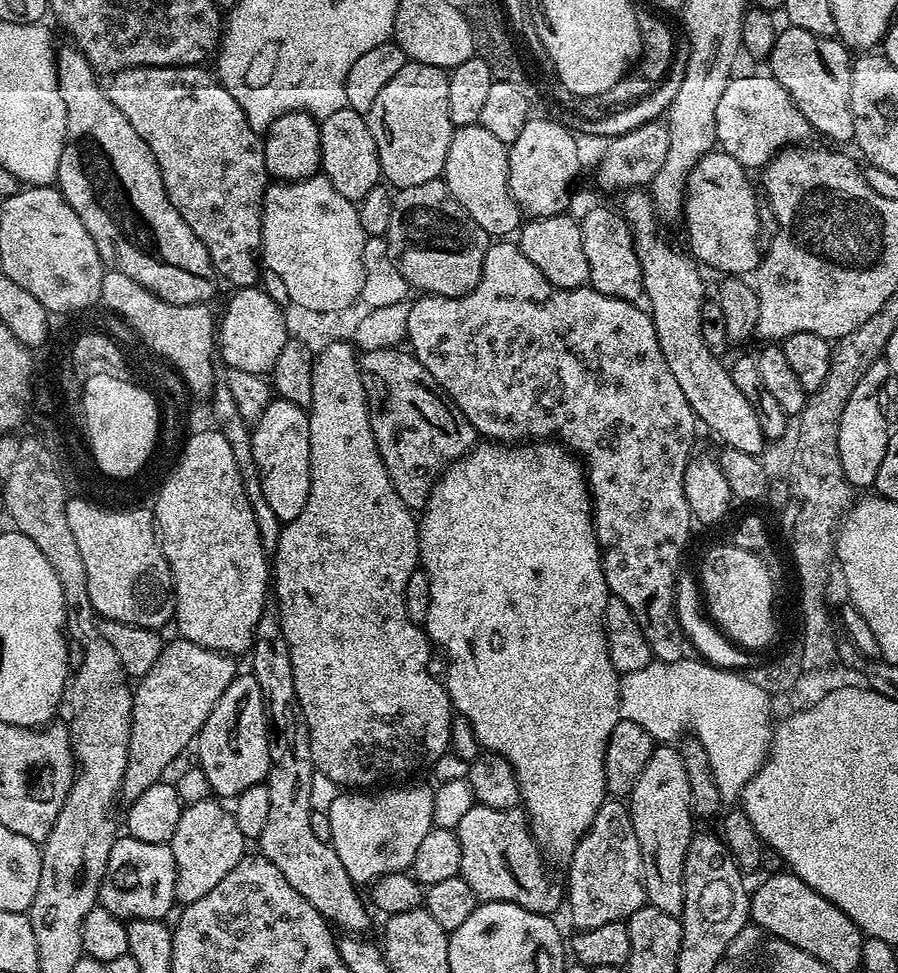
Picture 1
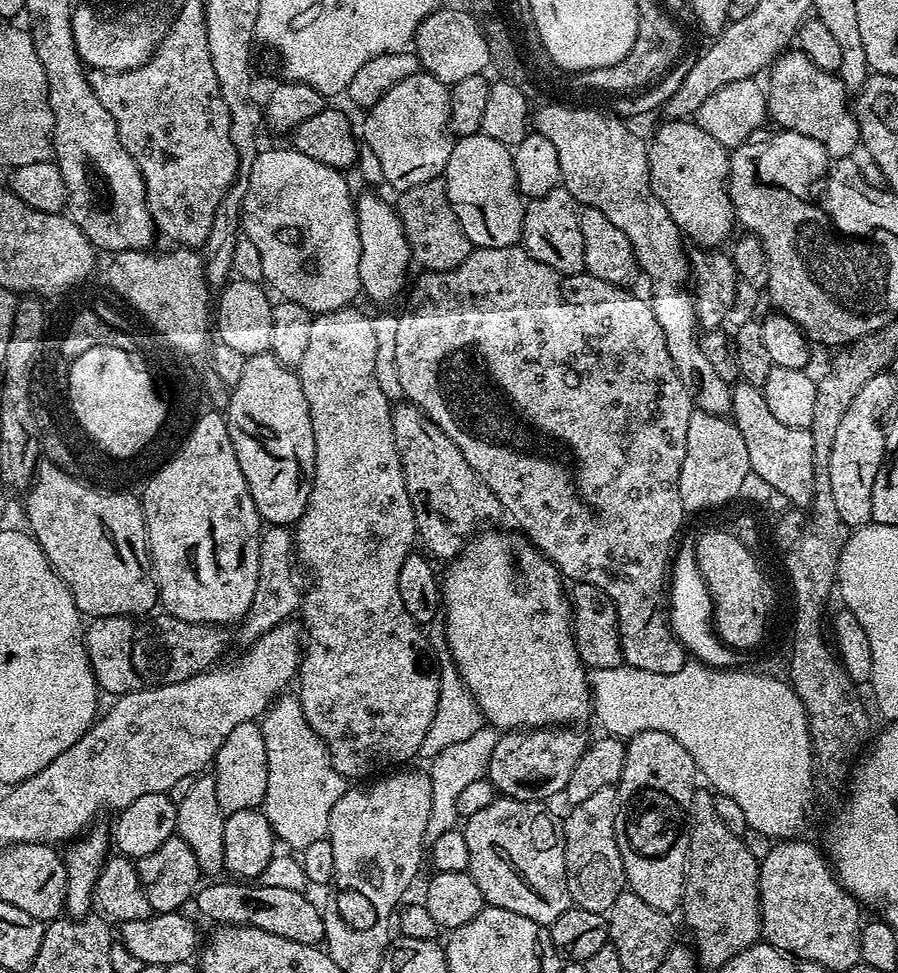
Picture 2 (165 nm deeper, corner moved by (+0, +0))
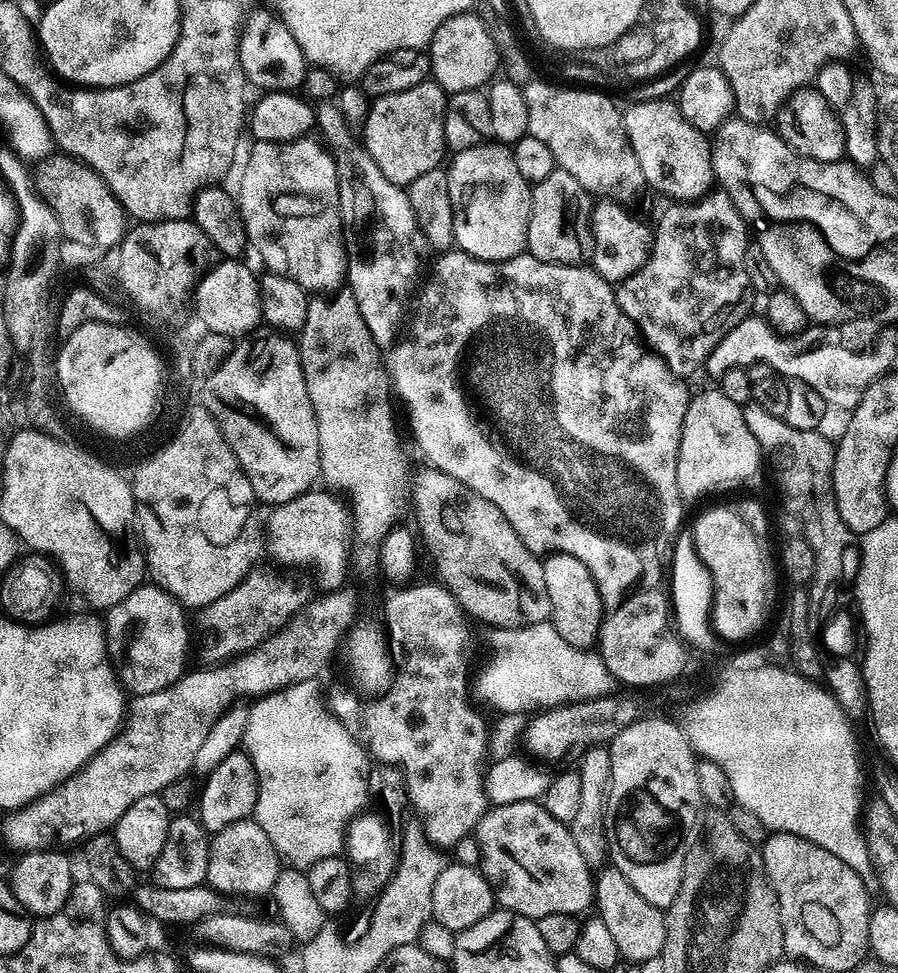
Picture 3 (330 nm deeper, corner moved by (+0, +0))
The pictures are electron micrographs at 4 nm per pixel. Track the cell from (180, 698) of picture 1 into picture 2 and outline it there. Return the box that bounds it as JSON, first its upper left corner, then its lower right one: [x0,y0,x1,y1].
[234,525,302,646]

